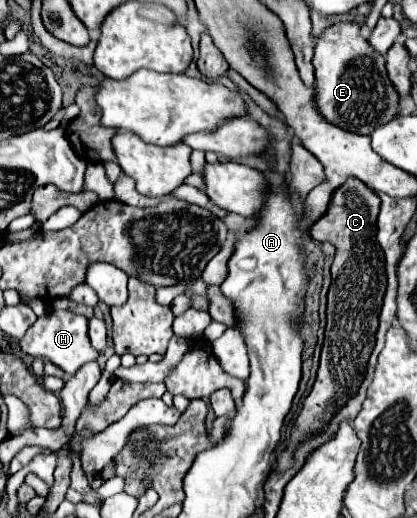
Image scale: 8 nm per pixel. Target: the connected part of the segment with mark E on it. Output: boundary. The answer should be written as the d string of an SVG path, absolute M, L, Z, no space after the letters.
M338 22L324 30L316 38L312 64L316 68L316 106L328 122L356 130L356 134L372 134L376 126L398 116L400 96L388 80L386 58L362 38L356 22Z

